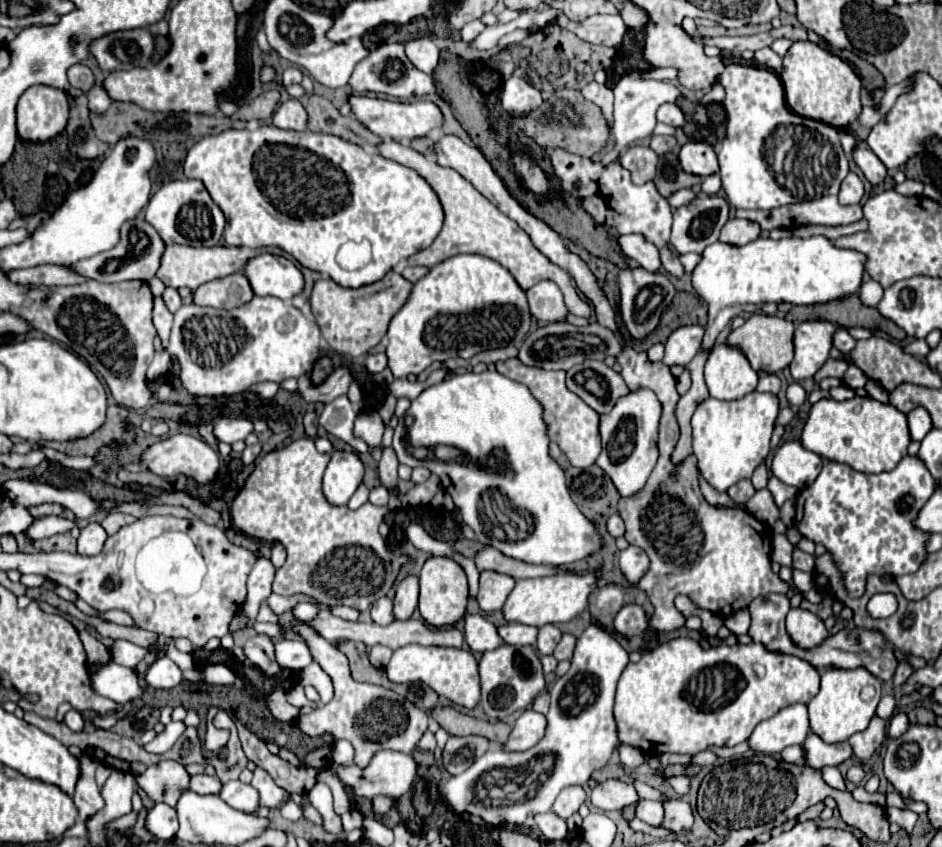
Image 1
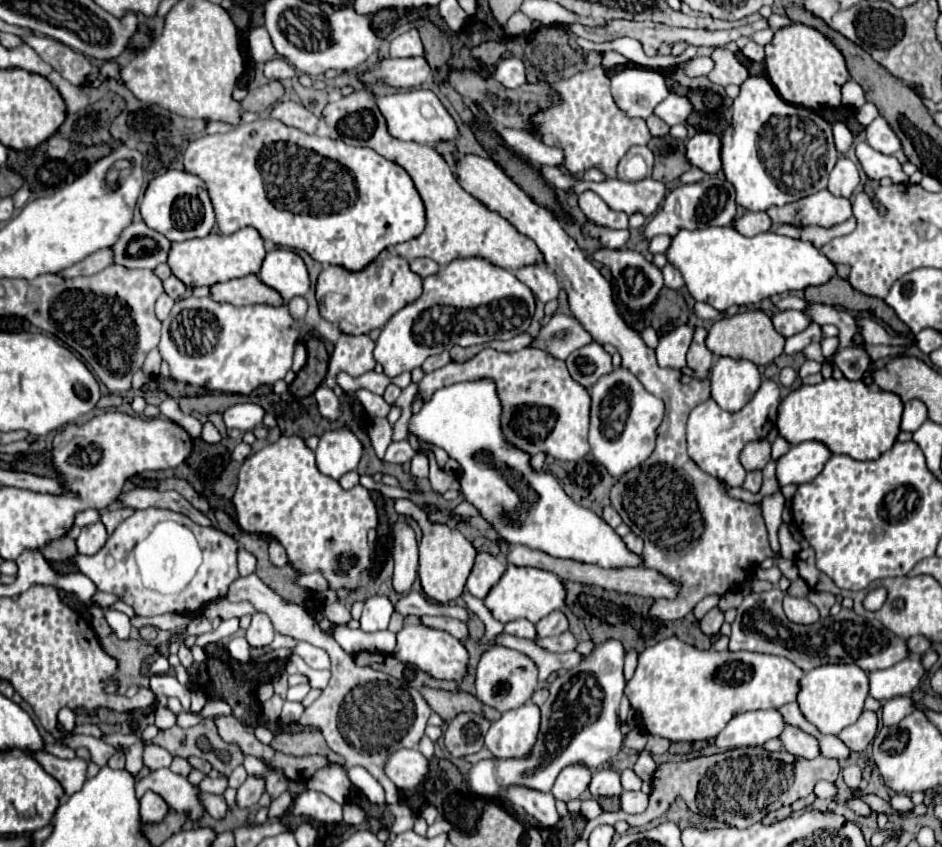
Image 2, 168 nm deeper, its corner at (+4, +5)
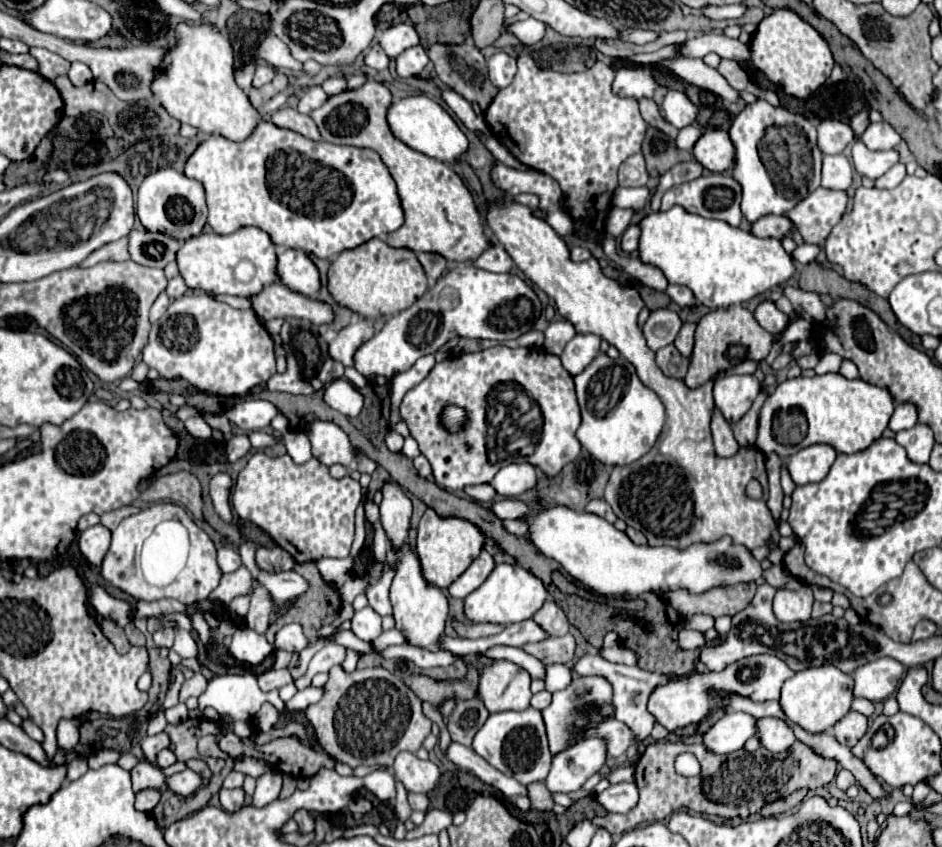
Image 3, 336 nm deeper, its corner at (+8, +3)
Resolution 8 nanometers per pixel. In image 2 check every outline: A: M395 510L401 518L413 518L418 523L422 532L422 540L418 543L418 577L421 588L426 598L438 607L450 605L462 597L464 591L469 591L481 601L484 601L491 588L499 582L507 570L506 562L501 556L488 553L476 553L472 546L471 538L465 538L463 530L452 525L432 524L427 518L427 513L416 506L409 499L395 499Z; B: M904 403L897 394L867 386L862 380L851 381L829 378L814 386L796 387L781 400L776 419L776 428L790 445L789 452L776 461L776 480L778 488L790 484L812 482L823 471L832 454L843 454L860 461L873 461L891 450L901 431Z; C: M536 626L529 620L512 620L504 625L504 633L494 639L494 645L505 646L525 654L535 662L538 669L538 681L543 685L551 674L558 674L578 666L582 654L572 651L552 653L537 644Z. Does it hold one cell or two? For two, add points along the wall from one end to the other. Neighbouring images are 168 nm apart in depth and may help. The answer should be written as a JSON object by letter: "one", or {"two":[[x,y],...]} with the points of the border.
{"A":{"two":[[476,553],[465,583],[466,590]]},"B":{"two":[[790,445],[801,441],[816,440],[820,441],[832,453]]},"C":{"two":[[504,633],[520,637],[535,639]]}}

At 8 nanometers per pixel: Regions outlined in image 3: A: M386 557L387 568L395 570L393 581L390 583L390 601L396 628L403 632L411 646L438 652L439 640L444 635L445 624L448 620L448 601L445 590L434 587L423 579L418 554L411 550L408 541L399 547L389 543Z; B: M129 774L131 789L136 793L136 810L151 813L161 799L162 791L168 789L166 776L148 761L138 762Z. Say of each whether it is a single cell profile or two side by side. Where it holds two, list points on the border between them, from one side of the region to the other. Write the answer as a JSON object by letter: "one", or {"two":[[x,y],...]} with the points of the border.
{"A":"one","B":{"two":[[161,791],[157,787],[146,787],[136,794]]}}

